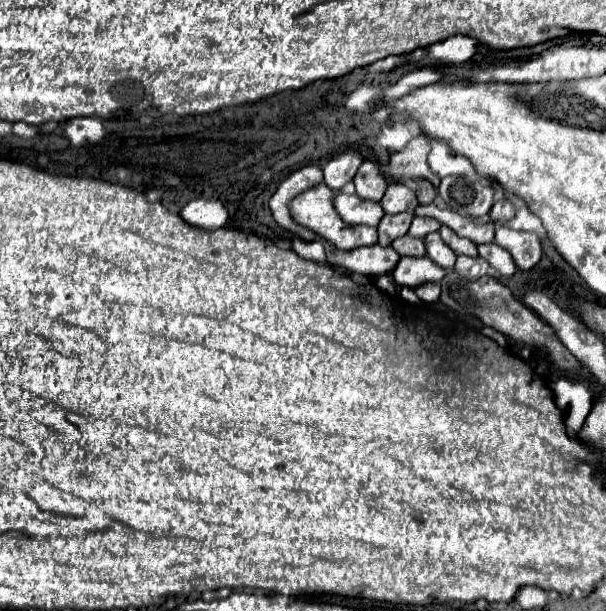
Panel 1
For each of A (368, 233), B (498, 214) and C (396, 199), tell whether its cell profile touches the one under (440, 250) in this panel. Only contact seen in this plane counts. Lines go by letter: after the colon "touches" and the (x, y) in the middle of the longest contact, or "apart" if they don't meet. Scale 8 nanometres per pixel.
A: apart
B: apart
C: apart

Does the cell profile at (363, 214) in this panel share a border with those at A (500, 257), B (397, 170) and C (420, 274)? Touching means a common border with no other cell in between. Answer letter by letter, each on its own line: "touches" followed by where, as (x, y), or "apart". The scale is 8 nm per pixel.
A: apart
B: apart
C: apart

